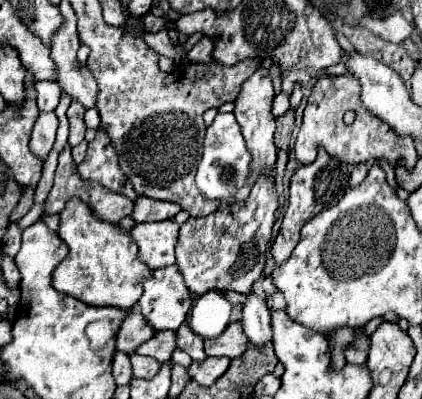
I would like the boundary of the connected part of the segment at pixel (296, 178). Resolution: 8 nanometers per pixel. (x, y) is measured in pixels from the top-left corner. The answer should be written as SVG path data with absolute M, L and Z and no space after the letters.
M318 148L318 156L312 164L302 164L298 166L298 170L292 174L290 178L290 198L288 198L288 208L284 212L282 218L282 226L280 232L272 244L272 256L276 260L276 264L286 262L286 258L290 256L290 252L294 250L296 242L300 240L300 230L302 226L314 218L316 214L320 214L322 210L334 206L340 196L344 196L346 184L350 178L350 168L346 162L340 162L336 158L332 158L324 148Z

